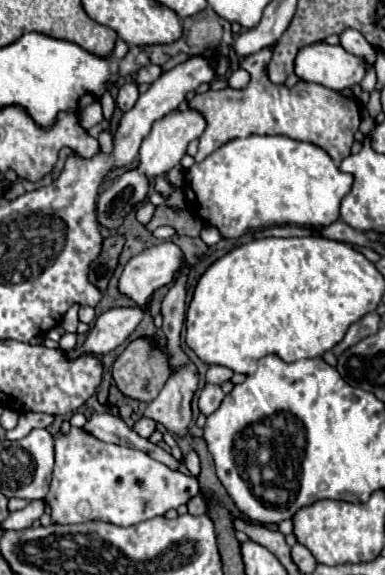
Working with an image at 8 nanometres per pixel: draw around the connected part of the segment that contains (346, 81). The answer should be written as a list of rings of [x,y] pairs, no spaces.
[[[318,41],[298,51],[294,61],[294,73],[302,81],[318,83],[340,91],[362,81],[366,73],[366,63],[340,45],[328,45],[324,41]]]

